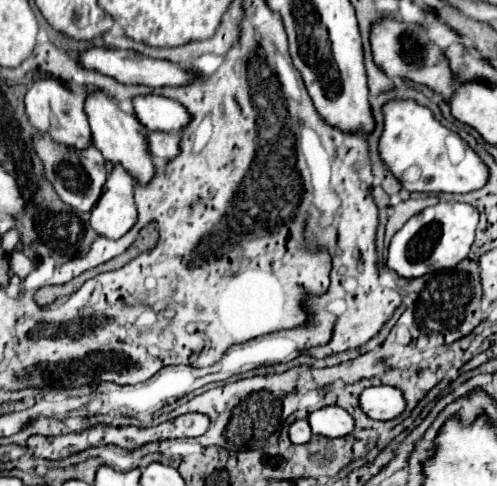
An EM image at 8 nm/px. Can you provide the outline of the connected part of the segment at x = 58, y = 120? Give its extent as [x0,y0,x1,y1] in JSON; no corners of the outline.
[24,78,90,148]

